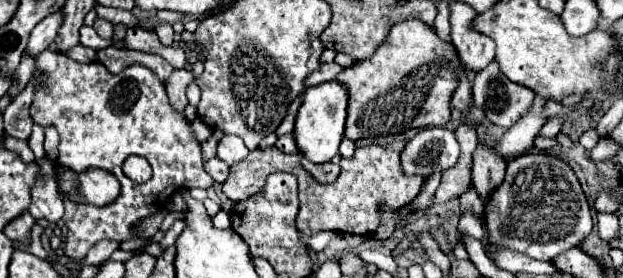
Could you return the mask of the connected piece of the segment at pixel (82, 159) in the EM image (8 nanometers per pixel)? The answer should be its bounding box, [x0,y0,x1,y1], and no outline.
[30,49,214,261]

